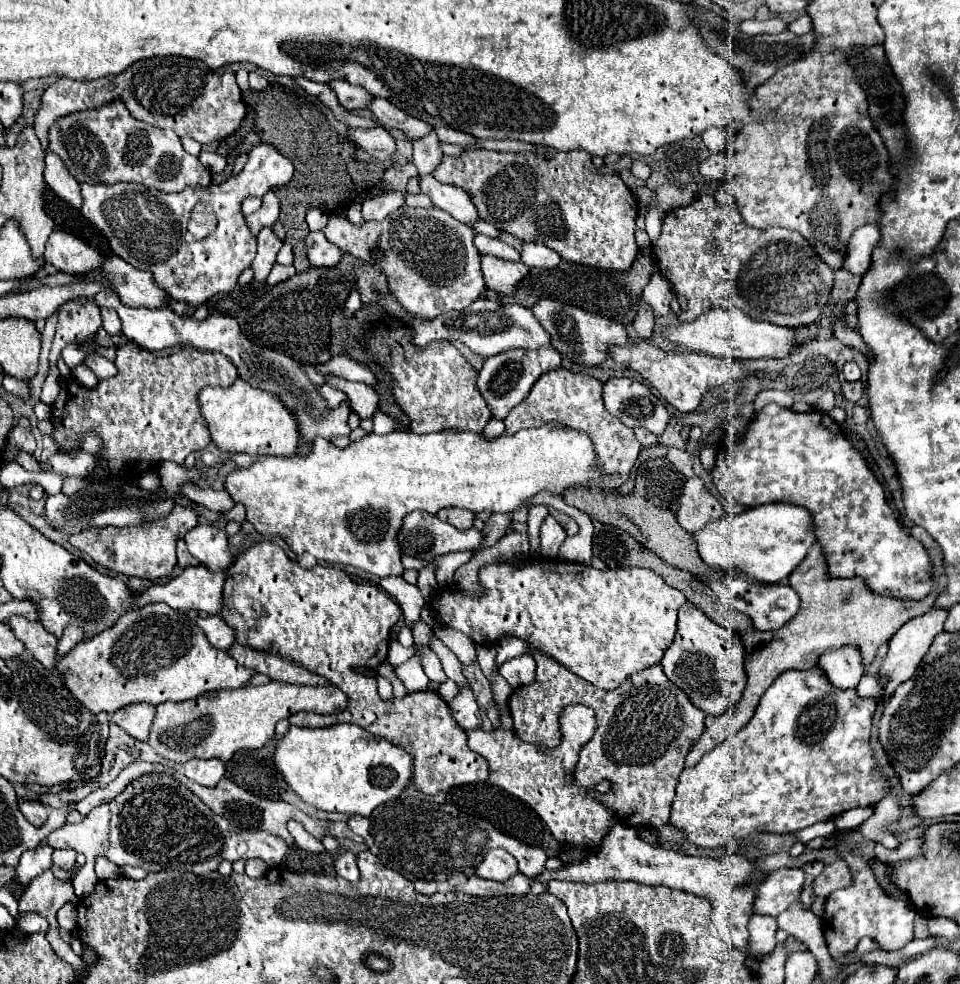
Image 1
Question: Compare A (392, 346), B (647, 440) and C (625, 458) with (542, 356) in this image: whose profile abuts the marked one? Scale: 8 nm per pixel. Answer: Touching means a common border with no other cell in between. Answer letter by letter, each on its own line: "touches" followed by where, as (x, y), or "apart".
A: touches (481, 395)
B: apart
C: touches (529, 390)

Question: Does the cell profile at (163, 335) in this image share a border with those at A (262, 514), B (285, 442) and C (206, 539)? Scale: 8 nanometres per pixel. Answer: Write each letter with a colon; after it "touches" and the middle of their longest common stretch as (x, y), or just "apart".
A: touches (322, 438)
B: touches (281, 403)
C: apart

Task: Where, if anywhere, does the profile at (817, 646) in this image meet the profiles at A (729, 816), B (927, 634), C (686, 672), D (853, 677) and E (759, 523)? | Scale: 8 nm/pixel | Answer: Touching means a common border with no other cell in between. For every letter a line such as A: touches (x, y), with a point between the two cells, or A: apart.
A: touches (768, 687)
B: touches (908, 621)
C: touches (741, 694)
D: touches (839, 648)
E: touches (800, 561)

